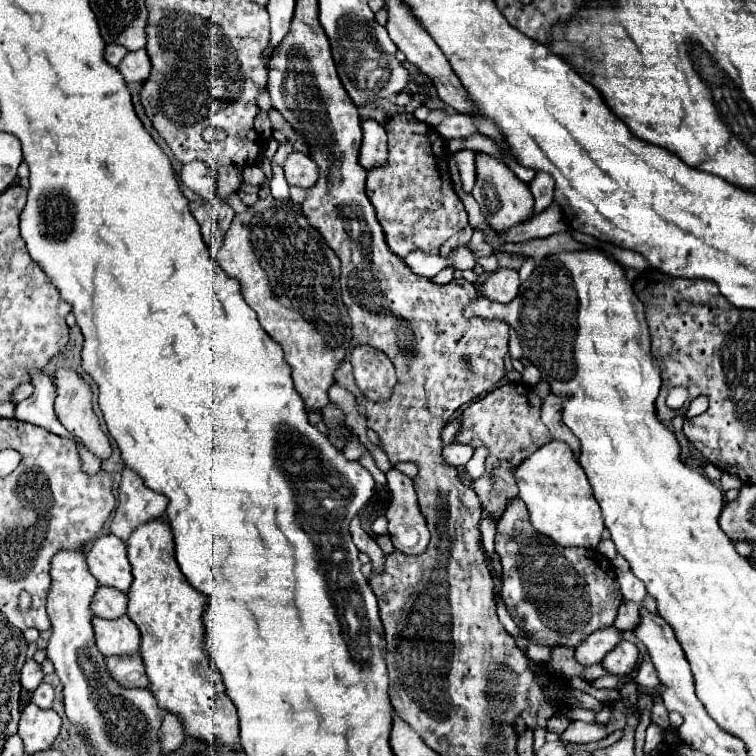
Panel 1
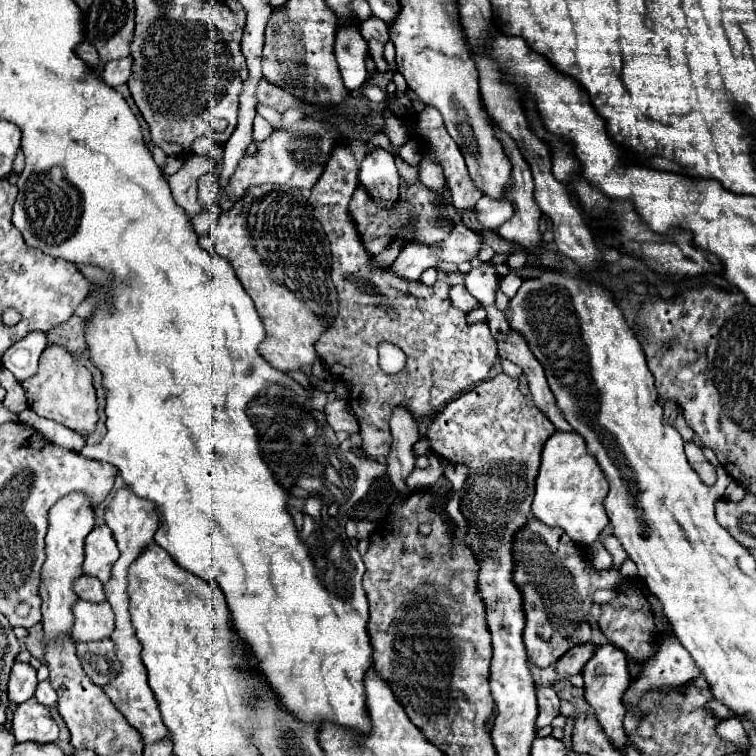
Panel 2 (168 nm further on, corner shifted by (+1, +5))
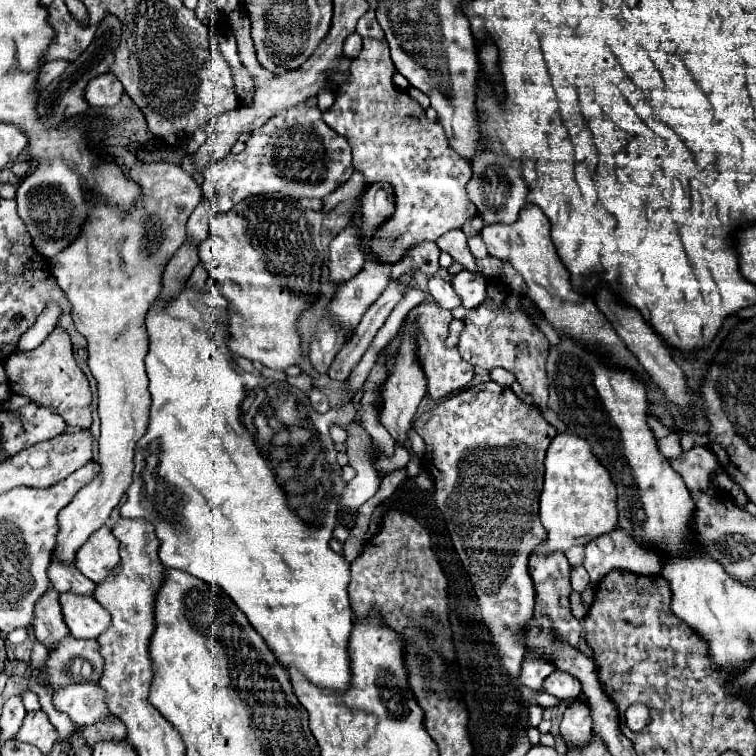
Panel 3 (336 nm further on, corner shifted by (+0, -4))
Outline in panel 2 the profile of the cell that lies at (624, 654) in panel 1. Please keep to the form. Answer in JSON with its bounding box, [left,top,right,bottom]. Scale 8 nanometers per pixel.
[584,644,632,752]

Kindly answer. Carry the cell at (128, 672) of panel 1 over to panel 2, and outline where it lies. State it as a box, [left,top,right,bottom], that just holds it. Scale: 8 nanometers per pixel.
[76,638,120,686]

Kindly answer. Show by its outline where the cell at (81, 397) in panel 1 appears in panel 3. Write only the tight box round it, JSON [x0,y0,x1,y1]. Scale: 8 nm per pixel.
[5,325,91,429]

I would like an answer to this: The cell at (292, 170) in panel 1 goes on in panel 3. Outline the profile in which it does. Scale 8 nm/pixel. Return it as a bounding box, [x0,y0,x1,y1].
[203,101,353,213]

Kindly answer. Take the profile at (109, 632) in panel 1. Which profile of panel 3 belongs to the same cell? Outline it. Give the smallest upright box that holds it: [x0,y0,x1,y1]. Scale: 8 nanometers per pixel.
[59,593,111,639]

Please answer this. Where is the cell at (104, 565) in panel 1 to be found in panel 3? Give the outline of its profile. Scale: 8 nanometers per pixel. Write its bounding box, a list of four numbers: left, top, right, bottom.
[79,527,117,583]

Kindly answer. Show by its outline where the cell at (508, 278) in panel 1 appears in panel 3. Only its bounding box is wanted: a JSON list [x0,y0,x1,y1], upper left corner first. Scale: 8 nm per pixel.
[451,271,487,309]

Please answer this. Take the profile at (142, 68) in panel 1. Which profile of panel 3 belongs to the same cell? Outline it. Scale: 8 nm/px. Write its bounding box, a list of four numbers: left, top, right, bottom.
[83,73,123,107]

